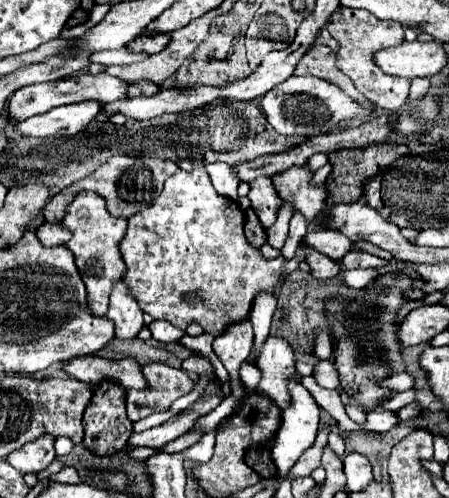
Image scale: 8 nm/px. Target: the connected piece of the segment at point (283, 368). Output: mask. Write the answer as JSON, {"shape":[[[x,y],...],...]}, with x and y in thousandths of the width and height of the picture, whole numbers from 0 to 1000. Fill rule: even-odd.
{"shape":[[[597,679],[570,735],[584,743],[584,763],[575,775],[575,787],[601,795],[615,803],[624,819],[637,819],[646,811],[646,795],[637,783],[637,759],[655,755],[668,763],[655,739],[655,715],[650,715],[650,695],[641,683],[624,679]]]}

